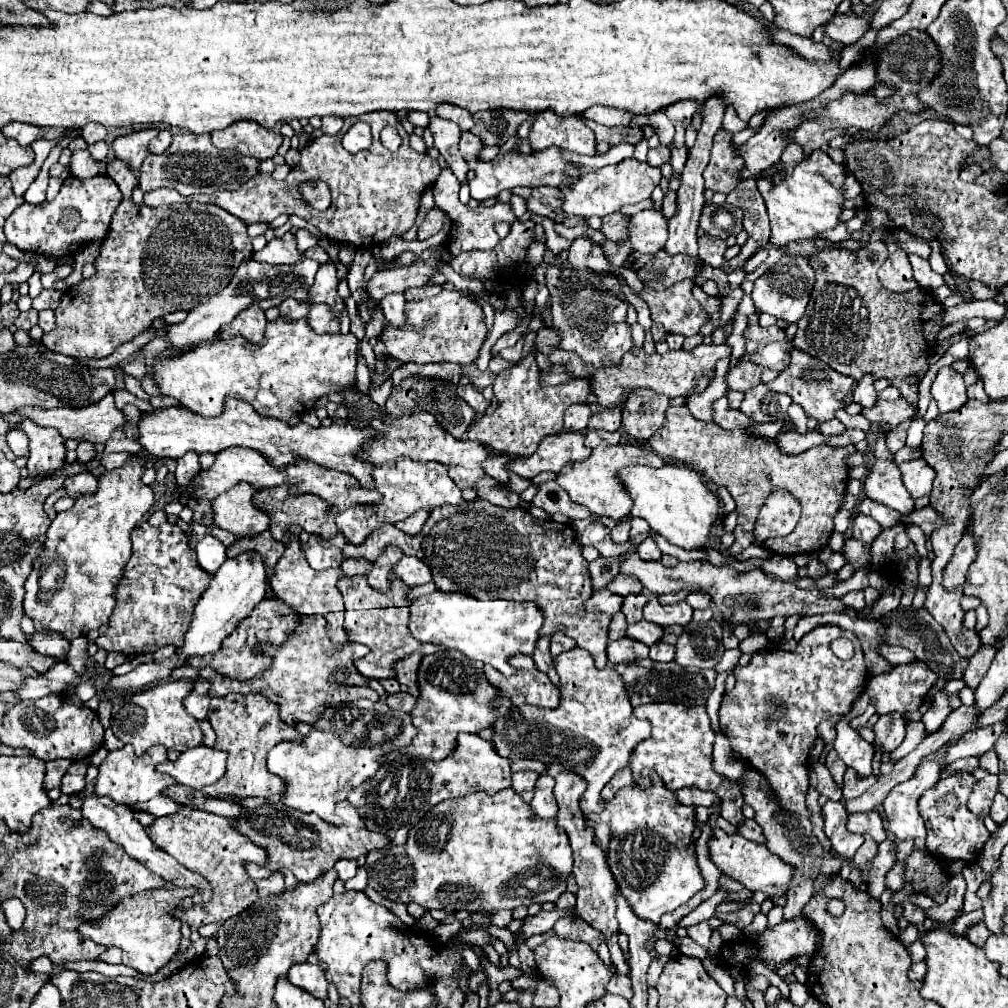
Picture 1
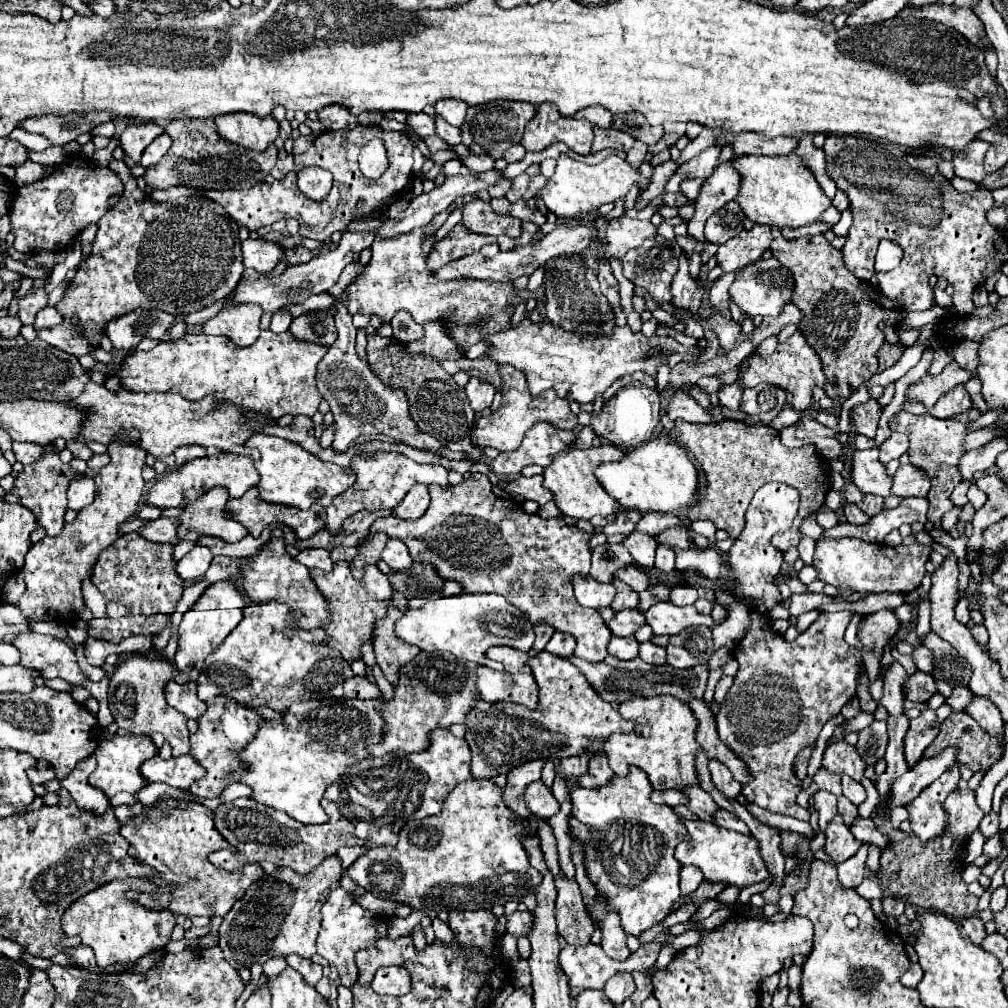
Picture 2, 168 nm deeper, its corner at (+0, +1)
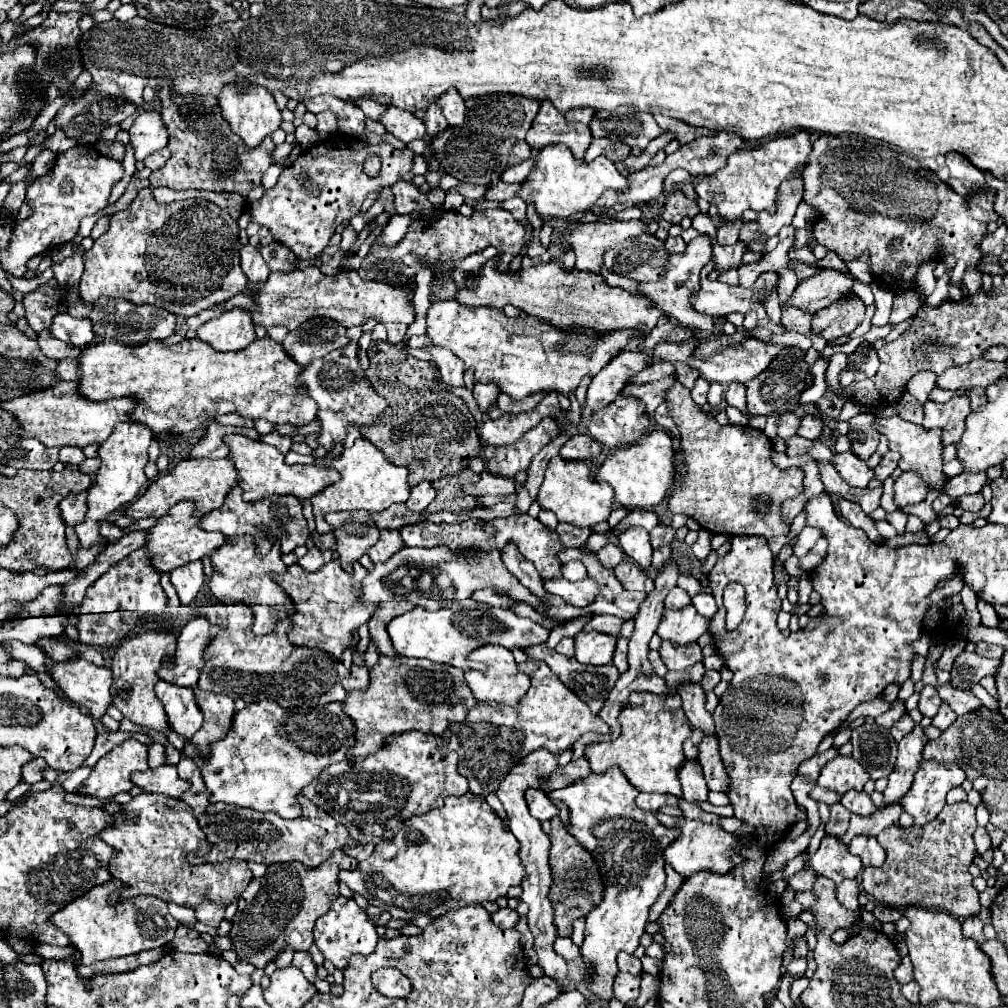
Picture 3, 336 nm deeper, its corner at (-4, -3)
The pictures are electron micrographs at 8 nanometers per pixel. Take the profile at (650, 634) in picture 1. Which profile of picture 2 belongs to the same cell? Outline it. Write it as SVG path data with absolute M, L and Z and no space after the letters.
M621 609L615 613L611 621L607 621L607 627L611 629L613 635L625 637L625 635L633 635L637 627L643 623L645 623L645 617L637 609Z

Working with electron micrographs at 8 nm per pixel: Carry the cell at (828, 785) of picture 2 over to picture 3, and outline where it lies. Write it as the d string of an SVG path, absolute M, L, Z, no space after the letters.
M815 785L809 793L815 801L819 803L827 803L827 805L833 805L833 803L839 803L841 801L841 795L837 791L831 791L831 789L825 789L821 785Z

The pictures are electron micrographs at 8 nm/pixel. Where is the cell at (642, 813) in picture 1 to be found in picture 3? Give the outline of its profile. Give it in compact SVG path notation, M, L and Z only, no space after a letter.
M609 767L601 775L593 773L593 777L589 777L589 779L579 779L579 781L575 781L575 785L557 789L557 791L549 791L547 795L551 799L561 799L569 805L569 811L571 811L569 833L593 855L593 859L599 865L599 873L601 873L605 891L603 891L601 903L595 909L591 909L591 913L587 915L587 931L585 931L585 941L581 945L581 955L583 955L585 967L595 971L593 983L589 985L593 997L597 997L595 1001L611 999L611 987L613 987L613 979L617 975L615 953L619 953L619 951L633 953L639 947L639 939L643 937L645 925L649 921L649 911L665 889L663 849L667 849L679 837L679 829L665 827L657 819L657 813L639 809L635 805L635 797L639 795L639 791L627 781L625 773L619 767Z

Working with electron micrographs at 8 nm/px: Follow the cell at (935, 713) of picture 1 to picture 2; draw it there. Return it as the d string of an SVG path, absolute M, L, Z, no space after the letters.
M925 709L921 711L921 715L917 719L911 719L911 725L907 729L905 735L905 761L907 767L911 769L921 757L923 751L927 749L927 745L931 743L931 739L935 739L935 735L939 733L939 721L935 717L935 711Z

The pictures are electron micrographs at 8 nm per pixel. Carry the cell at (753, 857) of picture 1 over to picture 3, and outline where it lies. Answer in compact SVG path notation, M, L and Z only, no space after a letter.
M681 819L679 829L681 829L681 835L663 851L665 861L677 873L681 873L683 877L689 877L699 871L711 871L711 873L723 875L735 867L733 857L735 857L735 849L739 847L739 841L731 833L723 831L717 825L707 825L707 823L691 821L691 819Z

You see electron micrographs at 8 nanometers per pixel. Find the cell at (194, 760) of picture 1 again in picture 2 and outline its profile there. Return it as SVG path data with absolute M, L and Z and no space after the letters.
M155 755L139 767L139 773L143 773L149 783L165 783L177 789L189 789L197 779L203 777L203 767L199 767L191 755L167 761Z

